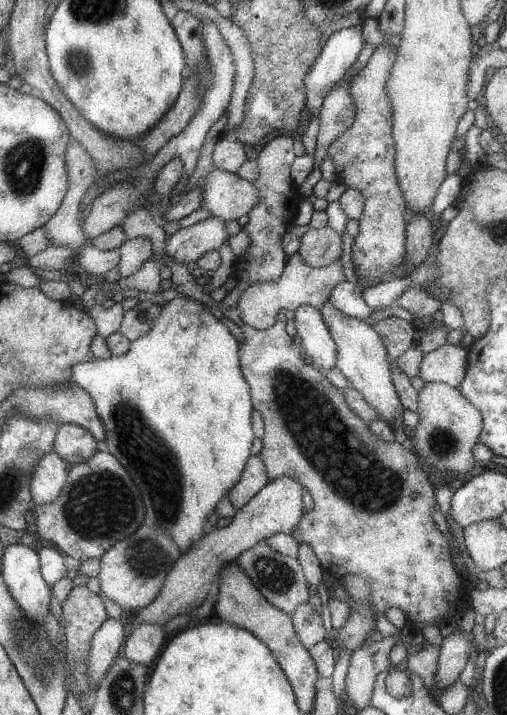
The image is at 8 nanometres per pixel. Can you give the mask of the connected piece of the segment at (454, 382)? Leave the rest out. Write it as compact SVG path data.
M445 343L423 354L419 361L419 378L424 383L445 383L458 388L467 366L467 351L458 345Z

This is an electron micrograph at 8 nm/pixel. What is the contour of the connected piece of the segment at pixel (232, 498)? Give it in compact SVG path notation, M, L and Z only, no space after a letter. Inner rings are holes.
M251 455L246 460L241 478L226 493L227 500L237 510L247 504L268 481L263 460L259 455Z

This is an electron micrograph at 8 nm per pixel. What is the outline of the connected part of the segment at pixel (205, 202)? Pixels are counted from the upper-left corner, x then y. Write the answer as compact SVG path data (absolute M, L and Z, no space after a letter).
M214 167L196 183L201 188L201 206L224 221L248 215L257 204L257 188L235 173Z

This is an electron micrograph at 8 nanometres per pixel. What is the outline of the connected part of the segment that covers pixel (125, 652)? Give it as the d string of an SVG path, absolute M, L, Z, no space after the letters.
M139 624L125 637L121 654L133 664L143 664L149 668L156 656L159 656L159 648L163 646L163 636L165 636L163 626Z

